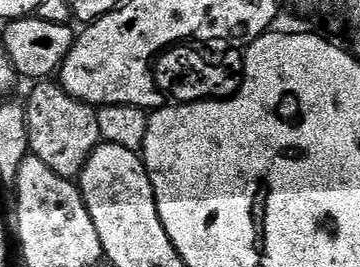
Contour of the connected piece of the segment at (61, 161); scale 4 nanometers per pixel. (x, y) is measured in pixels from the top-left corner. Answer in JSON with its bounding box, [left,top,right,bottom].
[24,82,103,180]

